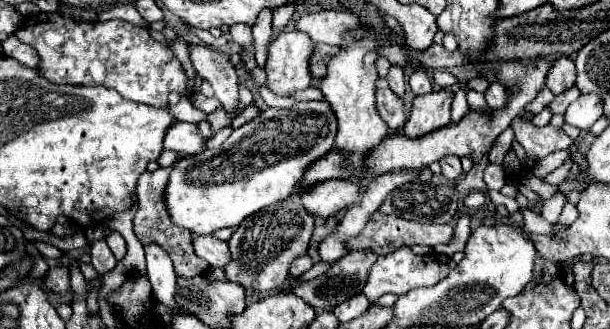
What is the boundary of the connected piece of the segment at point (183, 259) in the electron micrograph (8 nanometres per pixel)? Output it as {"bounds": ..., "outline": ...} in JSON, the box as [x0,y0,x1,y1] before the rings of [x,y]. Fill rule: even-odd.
{"bounds":[133,167,209,279],"outline":[[[171,167],[167,169],[157,169],[153,173],[145,171],[141,177],[139,177],[139,183],[137,183],[137,199],[139,199],[139,211],[133,219],[133,231],[137,235],[137,239],[143,243],[143,247],[151,245],[151,241],[155,241],[155,245],[163,247],[167,251],[167,255],[171,257],[173,261],[173,267],[175,267],[175,273],[179,277],[185,277],[185,279],[191,279],[195,275],[205,275],[209,271],[209,265],[207,261],[199,259],[195,253],[193,253],[193,247],[191,247],[191,233],[187,229],[179,229],[175,227],[171,221],[169,221],[169,215],[165,211],[165,203],[163,203],[163,189],[167,185],[167,177],[171,173]]]}

